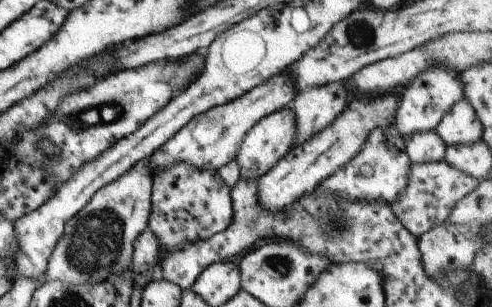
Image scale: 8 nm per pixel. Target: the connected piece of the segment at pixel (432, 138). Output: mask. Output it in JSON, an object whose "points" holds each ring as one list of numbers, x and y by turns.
{"points":[[435,130,420,132,405,138,406,153,410,163,424,165,442,161,446,155,446,146]]}

